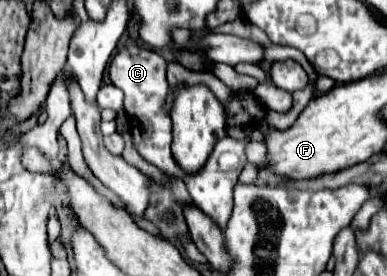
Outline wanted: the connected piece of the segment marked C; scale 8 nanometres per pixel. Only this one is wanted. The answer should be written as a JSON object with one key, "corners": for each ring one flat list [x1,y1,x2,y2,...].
{"corners":[[123,48,117,52,117,56,111,60,111,82,125,92,125,112,131,126,131,136,137,152,153,166,161,168,167,174,177,174,177,166,173,166,171,156,171,118,163,110,165,94,169,90,167,78,165,78,165,58,159,54,145,50,145,48]]}

